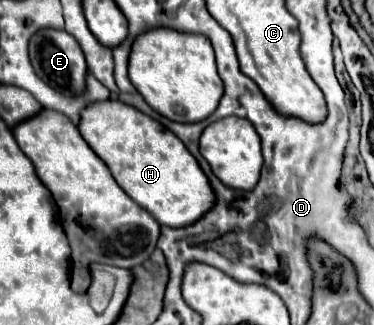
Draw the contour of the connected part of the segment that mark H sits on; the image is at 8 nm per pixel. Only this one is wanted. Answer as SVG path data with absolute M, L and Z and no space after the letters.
M118 99L96 101L80 113L78 131L90 149L106 163L116 183L142 209L168 227L186 227L212 209L216 197L196 159L182 141L156 119Z

